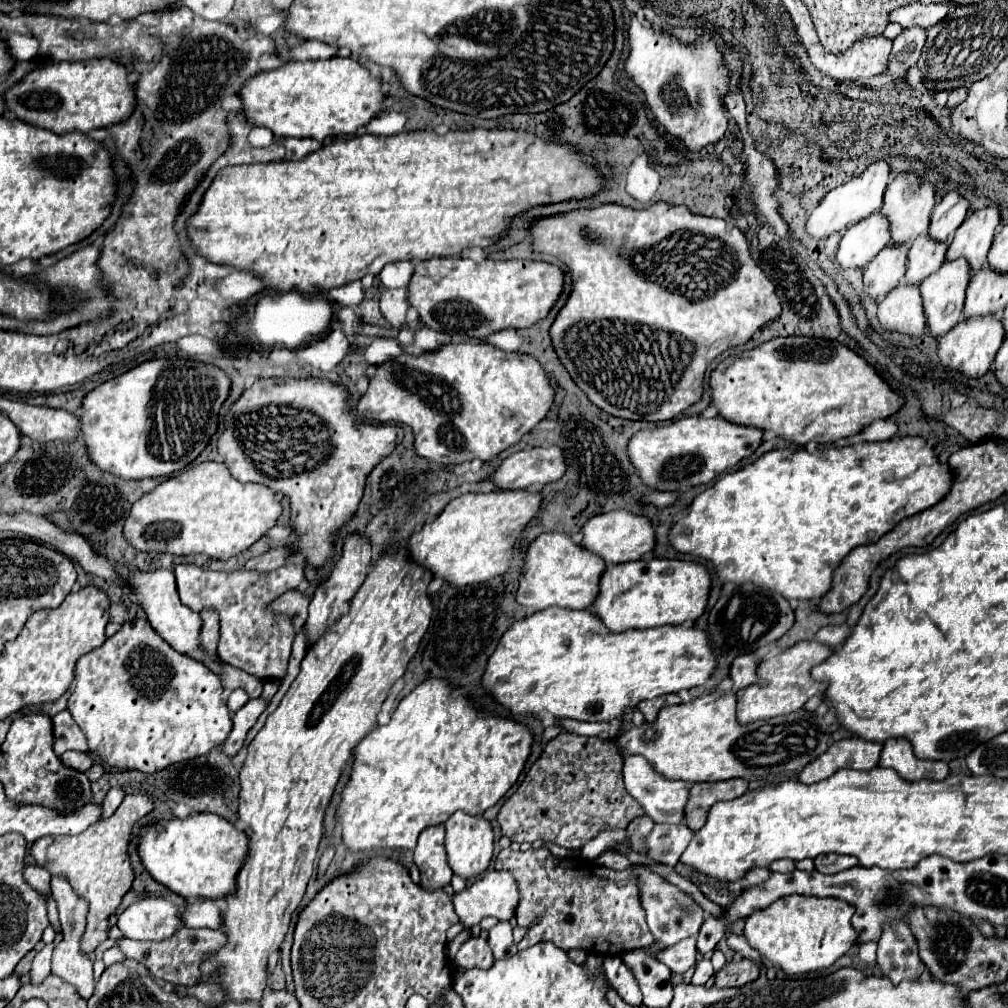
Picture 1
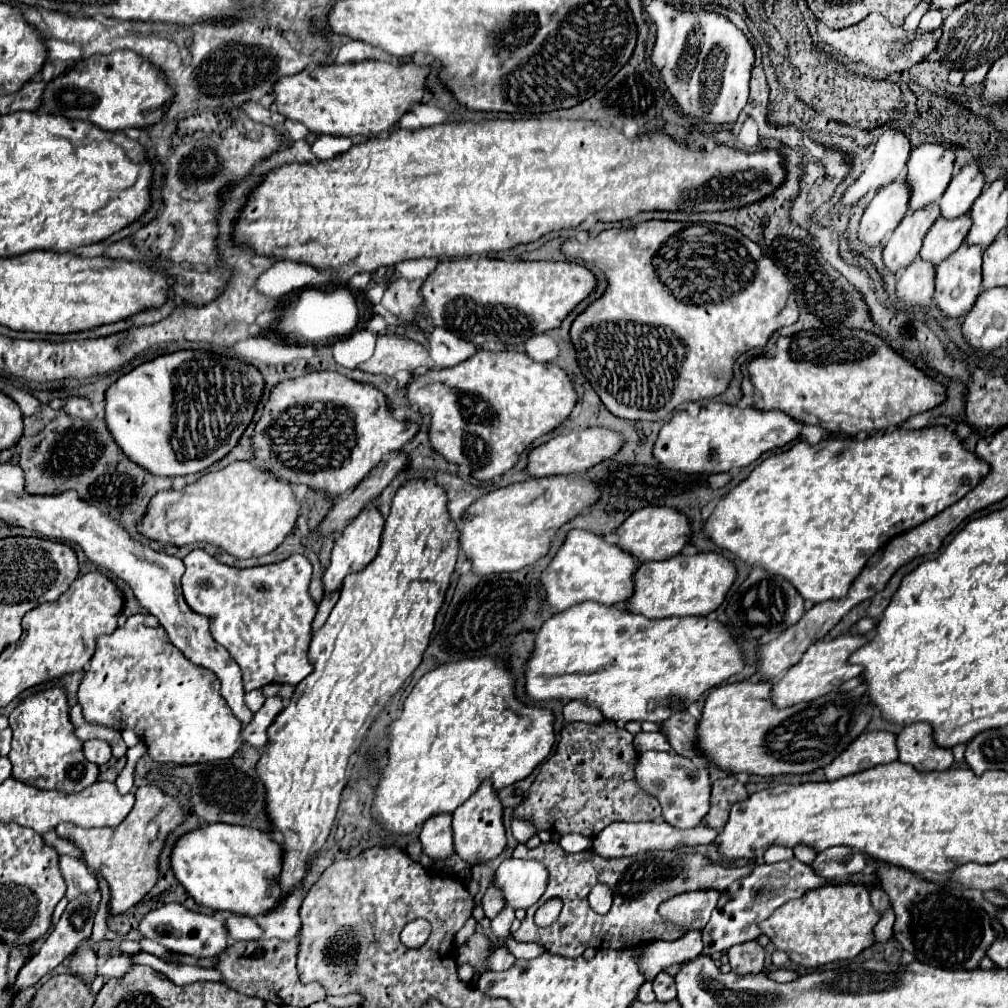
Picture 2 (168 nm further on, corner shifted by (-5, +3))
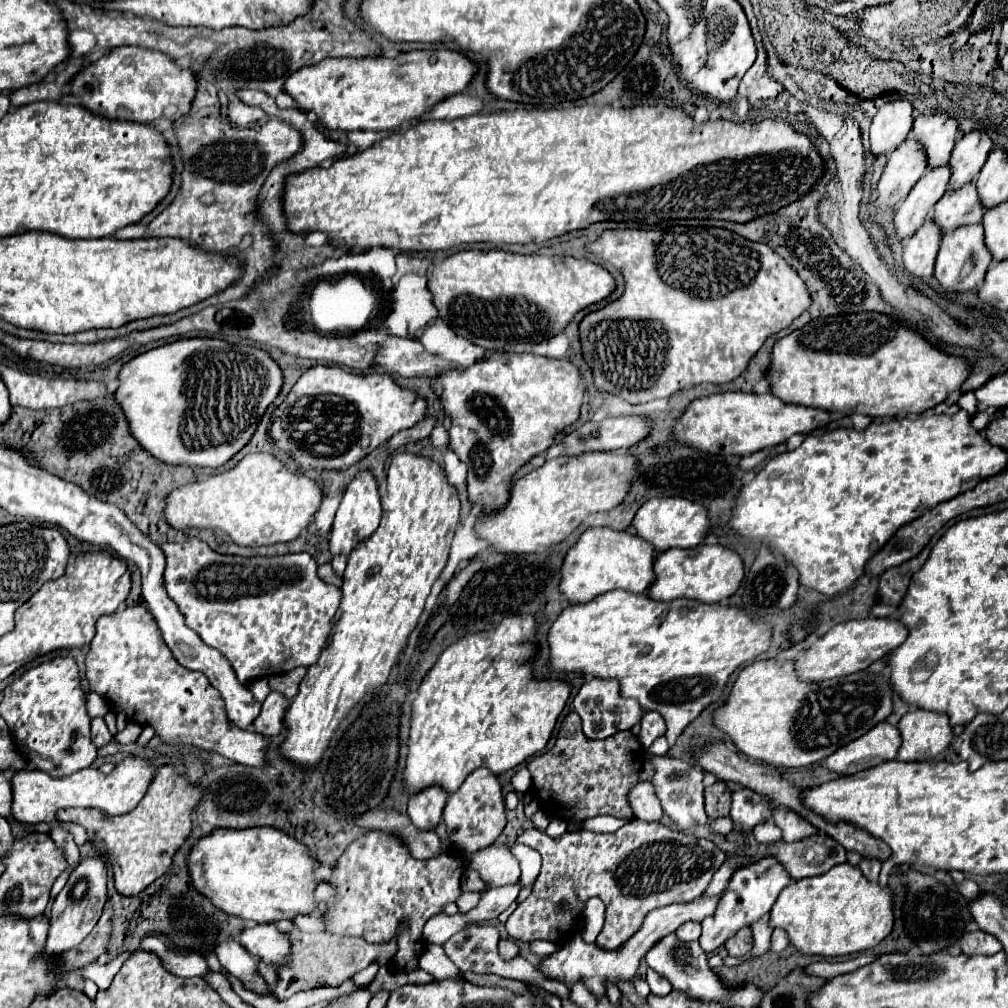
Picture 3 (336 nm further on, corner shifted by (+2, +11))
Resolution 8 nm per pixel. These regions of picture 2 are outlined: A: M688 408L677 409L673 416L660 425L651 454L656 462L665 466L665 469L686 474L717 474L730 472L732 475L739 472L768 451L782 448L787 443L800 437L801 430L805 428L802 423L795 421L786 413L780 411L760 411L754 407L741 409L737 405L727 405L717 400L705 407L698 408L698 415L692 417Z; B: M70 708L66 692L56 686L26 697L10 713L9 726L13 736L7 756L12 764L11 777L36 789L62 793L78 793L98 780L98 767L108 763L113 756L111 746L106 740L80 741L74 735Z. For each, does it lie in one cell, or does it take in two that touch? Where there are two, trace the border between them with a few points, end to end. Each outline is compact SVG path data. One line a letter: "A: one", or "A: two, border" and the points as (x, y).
A: one
B: two, border (83, 742), (82, 753), (98, 766)

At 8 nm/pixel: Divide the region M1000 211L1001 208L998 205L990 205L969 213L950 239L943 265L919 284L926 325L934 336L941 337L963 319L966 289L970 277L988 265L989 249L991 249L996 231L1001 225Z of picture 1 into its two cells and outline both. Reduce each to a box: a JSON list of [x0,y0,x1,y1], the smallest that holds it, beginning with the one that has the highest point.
[[946,205,1001,274],[919,257,972,337]]

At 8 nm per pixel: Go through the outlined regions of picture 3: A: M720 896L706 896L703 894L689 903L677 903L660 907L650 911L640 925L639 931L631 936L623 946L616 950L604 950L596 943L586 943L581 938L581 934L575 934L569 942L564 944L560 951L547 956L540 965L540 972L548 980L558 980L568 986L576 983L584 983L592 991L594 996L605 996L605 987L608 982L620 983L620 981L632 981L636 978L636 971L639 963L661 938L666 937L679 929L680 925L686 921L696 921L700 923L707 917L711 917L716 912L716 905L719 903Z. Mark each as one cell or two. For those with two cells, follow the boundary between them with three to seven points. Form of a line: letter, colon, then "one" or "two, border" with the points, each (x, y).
A: one

